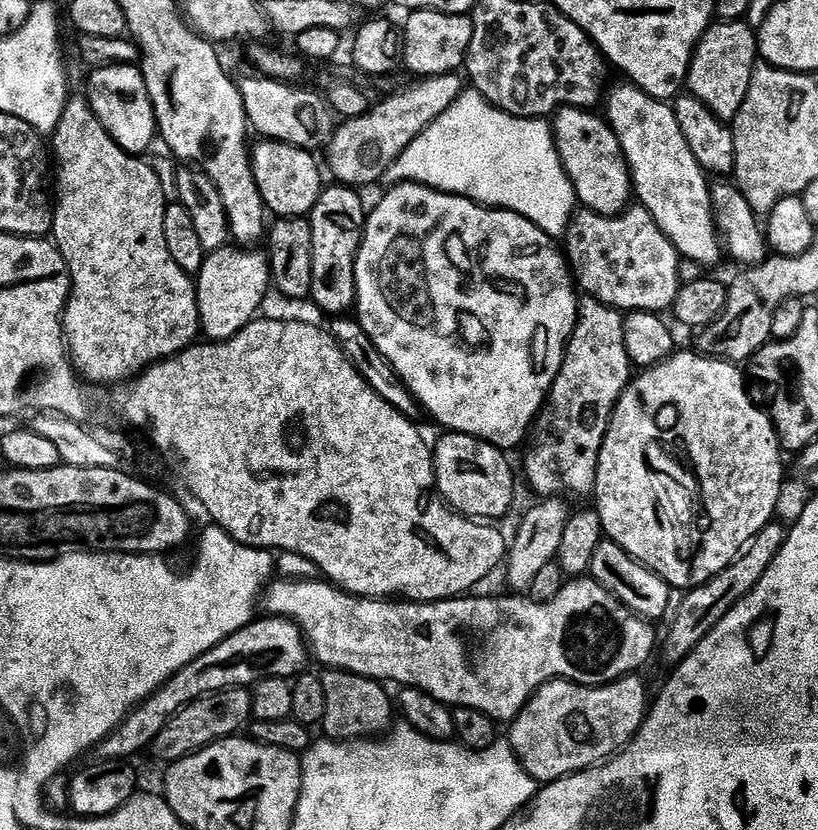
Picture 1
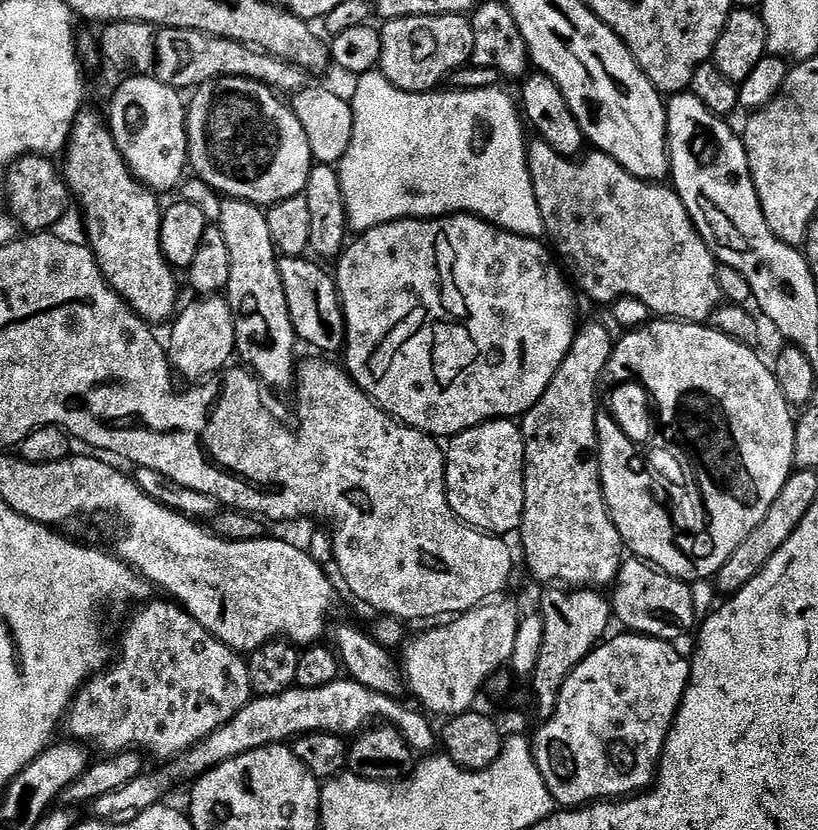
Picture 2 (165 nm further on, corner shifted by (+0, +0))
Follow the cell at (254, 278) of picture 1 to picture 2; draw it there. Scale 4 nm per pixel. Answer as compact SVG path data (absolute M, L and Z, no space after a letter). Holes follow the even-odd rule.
M223 295L196 298L193 304L179 309L178 315L171 321L172 333L166 339L166 351L169 365L177 377L185 376L192 382L204 382L215 377L216 373L224 371L233 363L236 351L236 331L234 330L234 314L230 310L227 299Z

